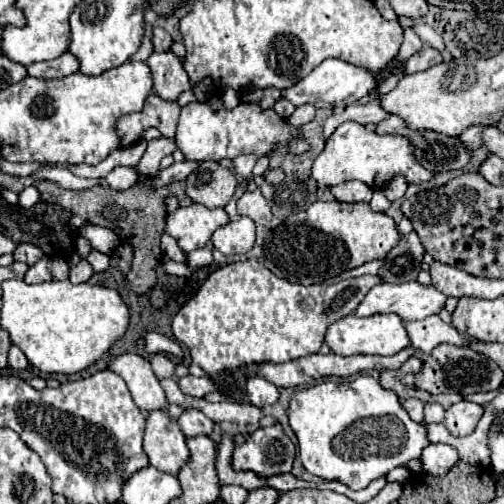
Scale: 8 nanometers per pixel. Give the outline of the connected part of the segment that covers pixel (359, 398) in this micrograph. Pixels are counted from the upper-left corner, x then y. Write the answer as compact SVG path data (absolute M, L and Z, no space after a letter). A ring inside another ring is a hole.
M359 375L355 377L353 381L341 381L341 383L335 383L335 381L325 381L325 383L319 383L319 385L313 385L309 389L301 389L293 395L291 399L291 407L289 407L289 425L291 429L295 431L297 439L299 439L299 459L303 463L303 467L311 473L311 475L317 475L321 479L327 479L327 481L341 481L345 483L349 489L357 491L357 489L365 489L373 479L379 479L379 477L385 477L389 471L393 471L395 467L407 467L409 471L409 461L413 459L421 459L421 451L429 445L429 439L427 439L427 425L425 423L417 423L413 421L407 411L401 407L399 403L399 397L389 391L389 389L383 389L379 385L377 379L373 379L371 375Z

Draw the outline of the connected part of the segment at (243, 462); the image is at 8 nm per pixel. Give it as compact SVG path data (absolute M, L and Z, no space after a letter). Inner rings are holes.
M275 423L273 427L257 429L243 445L235 447L233 451L235 471L255 471L261 477L289 473L293 461L295 445L283 433L283 427L279 423Z

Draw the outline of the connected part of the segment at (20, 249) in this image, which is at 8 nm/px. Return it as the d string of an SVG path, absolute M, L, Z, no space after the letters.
M21 243L21 245L17 245L13 257L15 257L15 261L23 261L23 263L27 263L27 265L35 265L35 263L43 257L43 251L41 251L37 245Z

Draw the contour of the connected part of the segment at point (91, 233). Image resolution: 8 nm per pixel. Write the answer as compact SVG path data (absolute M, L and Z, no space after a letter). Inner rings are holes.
M87 223L87 225L81 227L79 233L91 243L93 249L97 249L101 253L107 253L107 255L111 255L117 249L117 245L119 245L119 237L107 227L99 227L99 225L93 225L93 223L89 225Z

